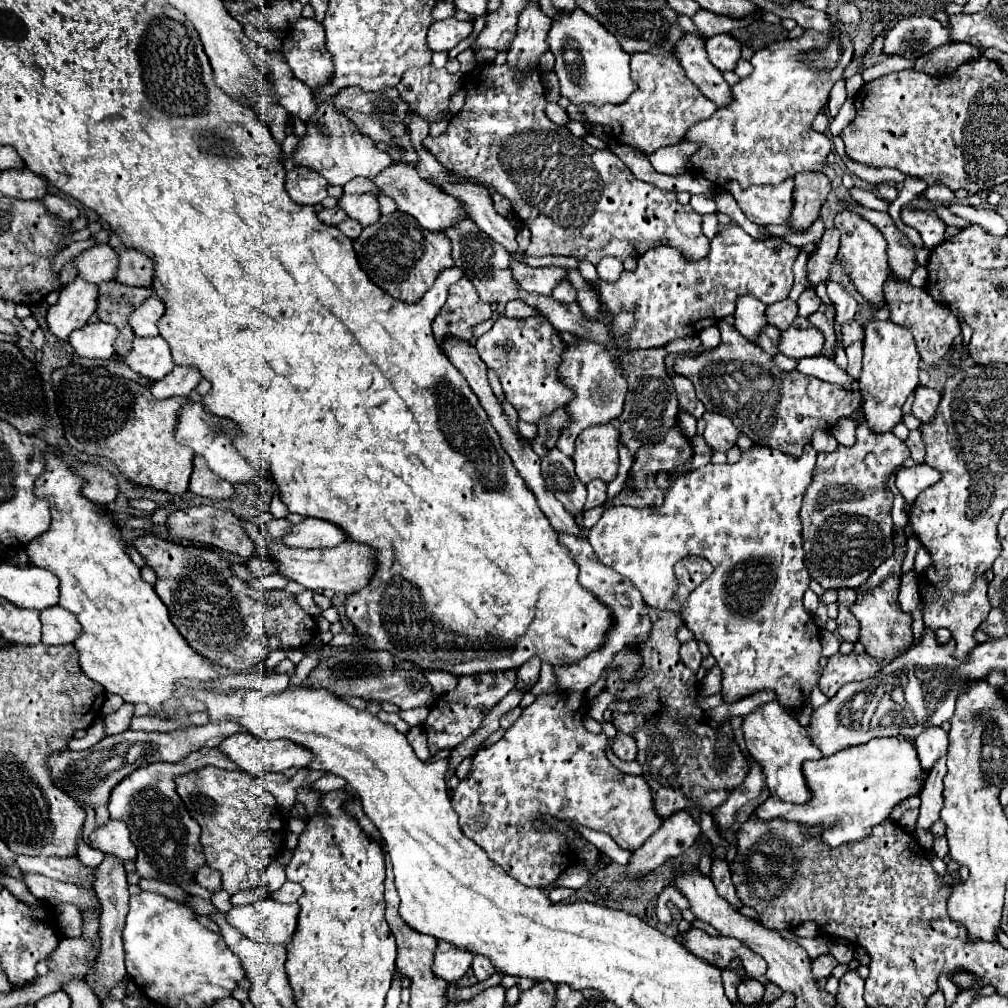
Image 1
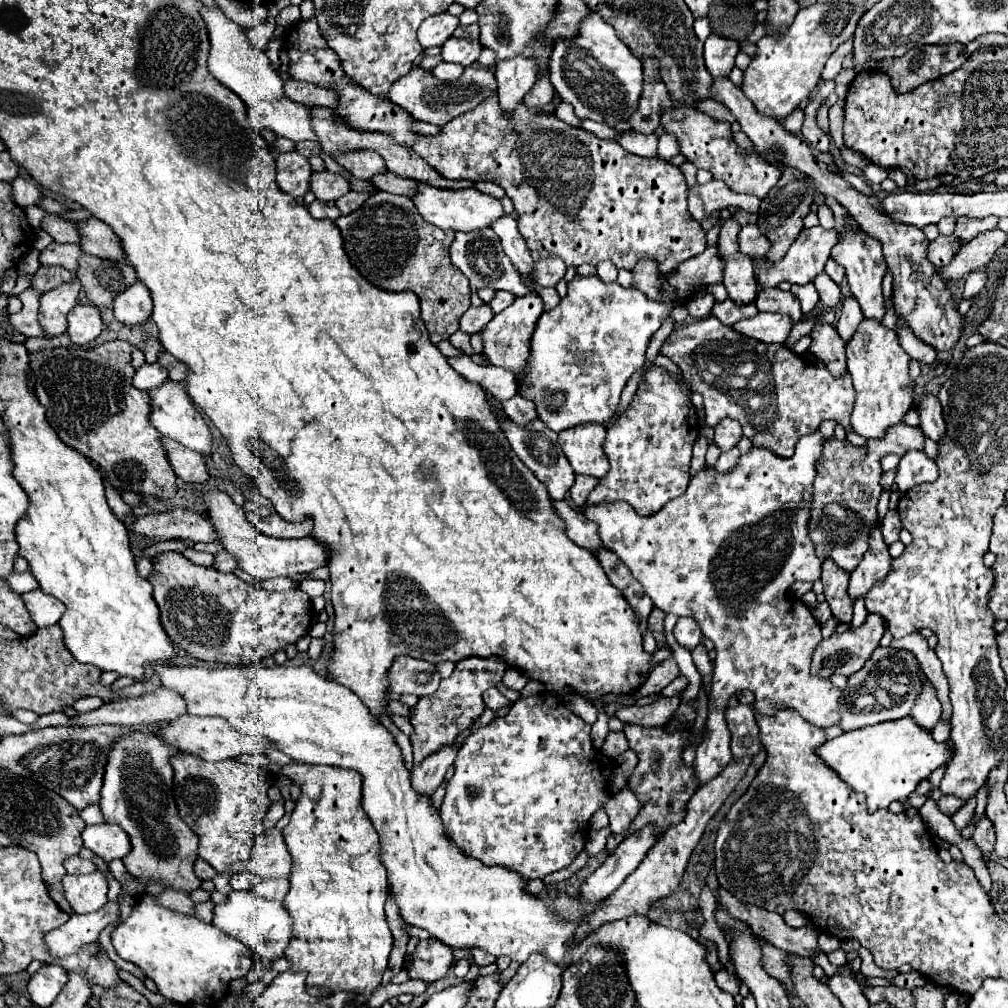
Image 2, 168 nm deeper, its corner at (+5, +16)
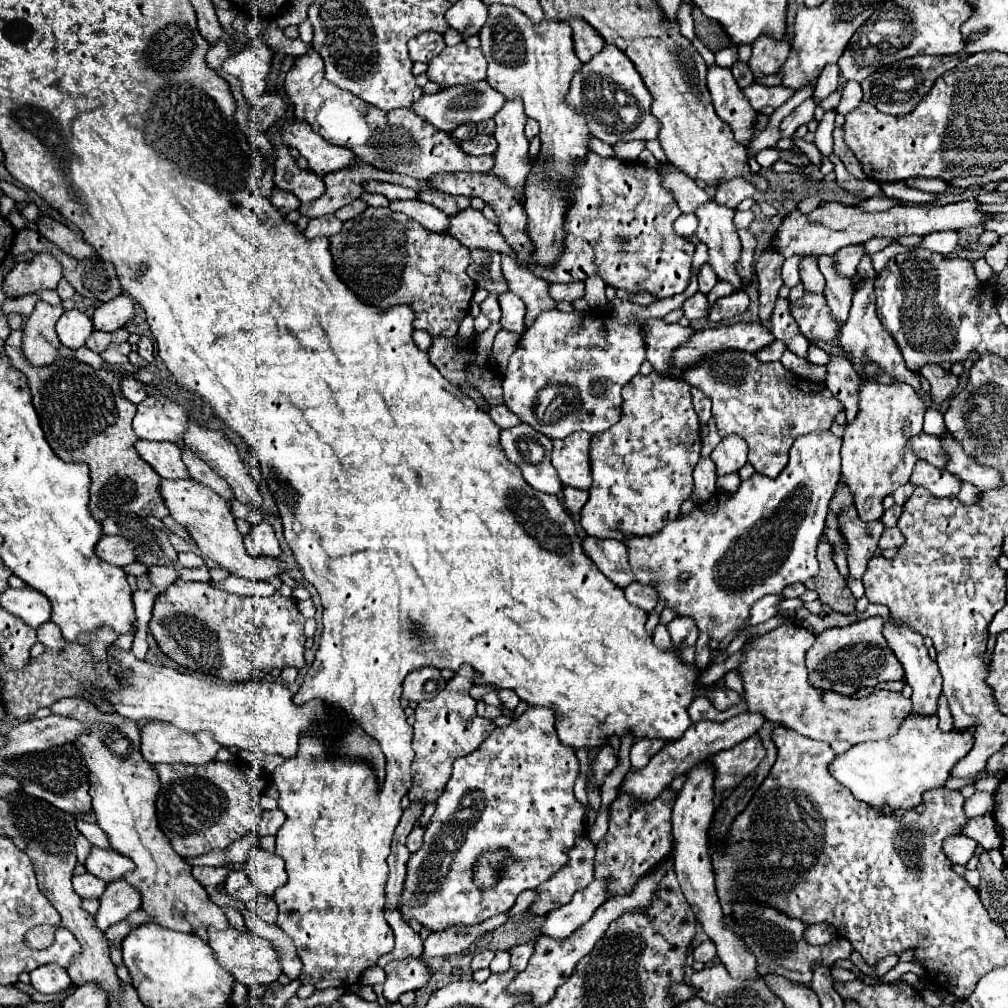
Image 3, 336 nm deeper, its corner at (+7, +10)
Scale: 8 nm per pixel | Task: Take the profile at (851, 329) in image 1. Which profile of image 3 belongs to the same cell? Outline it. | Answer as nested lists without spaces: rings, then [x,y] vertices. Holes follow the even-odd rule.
[[[806,256],[800,260],[800,278],[806,290],[816,292],[816,294],[824,292],[824,276],[820,274],[814,256]]]

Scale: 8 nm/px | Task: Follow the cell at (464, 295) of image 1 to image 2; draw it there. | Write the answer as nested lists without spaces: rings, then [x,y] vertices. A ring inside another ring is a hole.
[[[376,192],[362,204],[360,210],[348,216],[340,216],[334,222],[340,228],[342,238],[346,238],[346,254],[350,262],[358,268],[358,272],[362,272],[364,278],[384,290],[412,290],[418,294],[422,306],[422,320],[434,344],[438,344],[440,340],[448,340],[458,330],[460,316],[470,308],[472,290],[466,276],[462,276],[462,272],[458,272],[458,268],[454,268],[454,264],[450,262],[448,248],[454,240],[454,232],[444,232],[440,228],[434,228],[434,224],[424,222],[408,196],[396,196],[386,192]]]

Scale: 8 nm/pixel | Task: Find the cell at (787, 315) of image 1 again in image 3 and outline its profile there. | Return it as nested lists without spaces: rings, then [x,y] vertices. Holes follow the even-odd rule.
[[[780,298],[776,302],[776,308],[772,312],[772,334],[776,340],[782,340],[786,344],[786,348],[790,352],[794,352],[796,356],[800,356],[800,358],[808,356],[810,342],[796,328],[796,322],[792,320],[790,310],[788,310],[788,300]]]

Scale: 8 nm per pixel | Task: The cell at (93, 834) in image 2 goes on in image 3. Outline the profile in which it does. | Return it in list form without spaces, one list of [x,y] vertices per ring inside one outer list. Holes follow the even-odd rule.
[[[92,848],[90,856],[86,858],[86,872],[94,874],[96,878],[104,882],[114,882],[122,880],[124,874],[134,870],[134,862],[116,850],[102,850],[102,848]]]

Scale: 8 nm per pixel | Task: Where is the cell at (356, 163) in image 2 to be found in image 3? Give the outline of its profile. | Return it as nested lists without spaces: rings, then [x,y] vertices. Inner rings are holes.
[[[366,182],[364,190],[374,192],[374,194],[382,194],[388,200],[412,200],[412,198],[420,200],[418,192],[404,188],[404,186],[398,186],[398,184],[388,184],[388,182]]]

